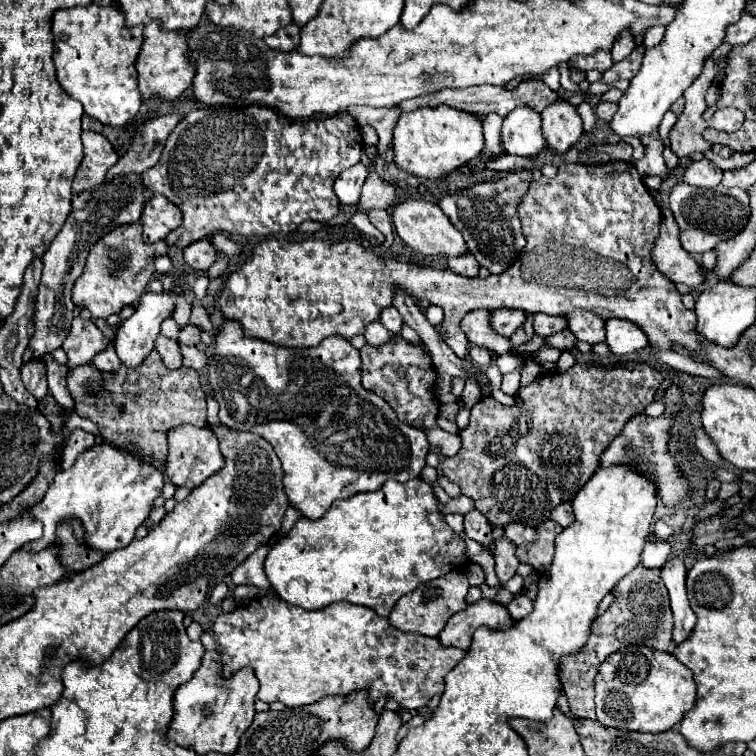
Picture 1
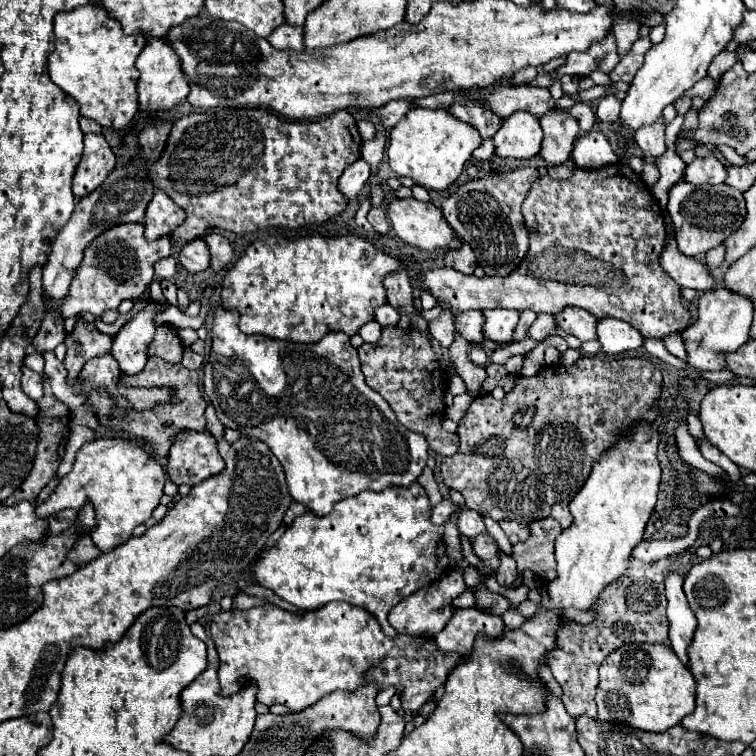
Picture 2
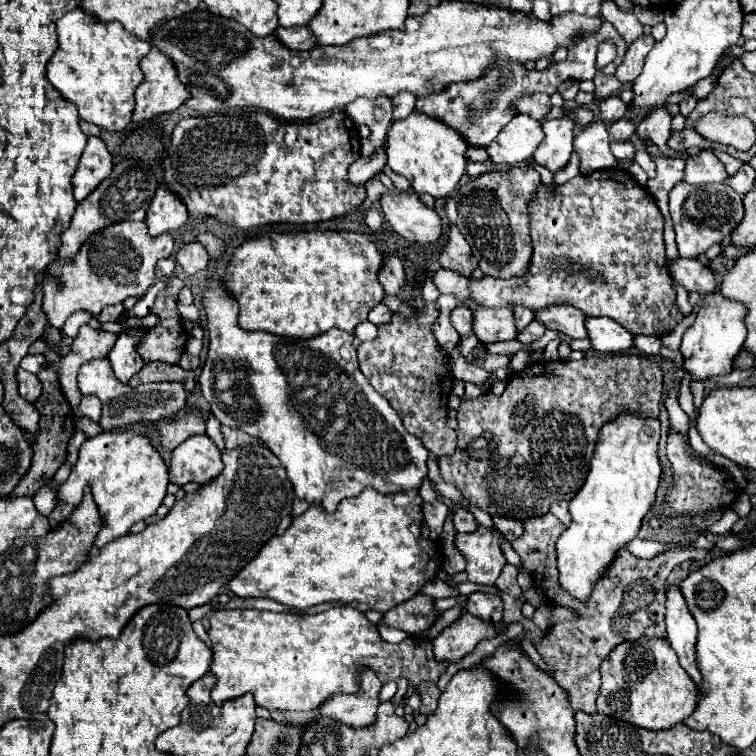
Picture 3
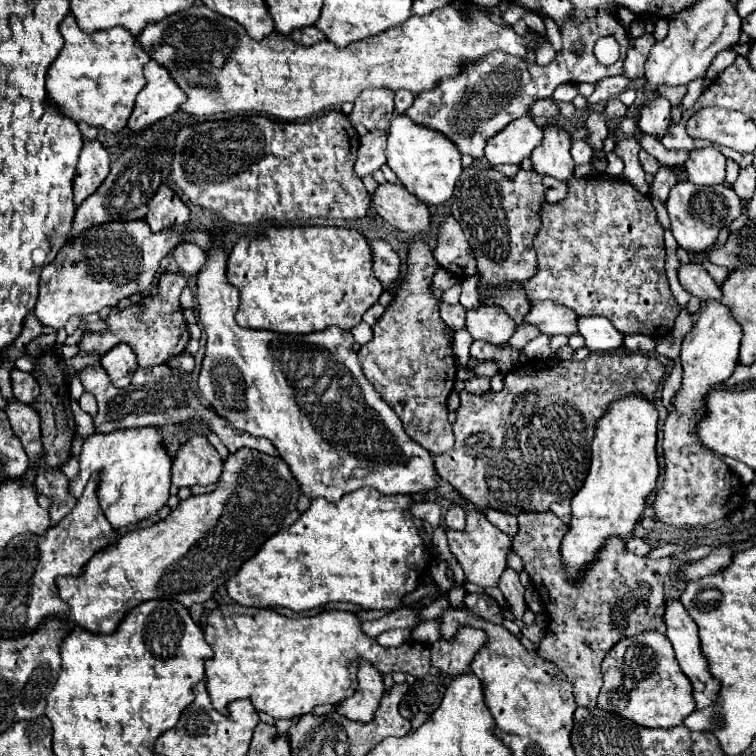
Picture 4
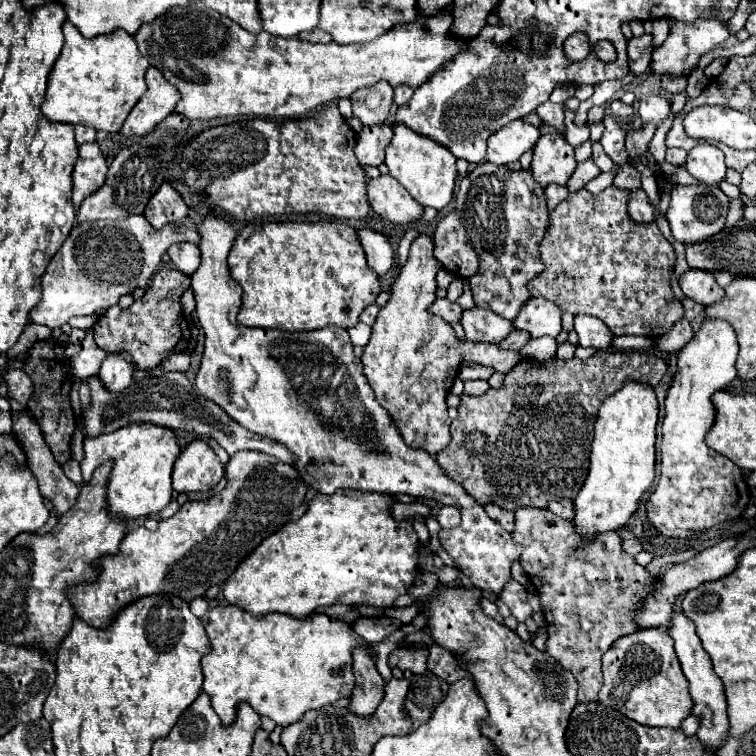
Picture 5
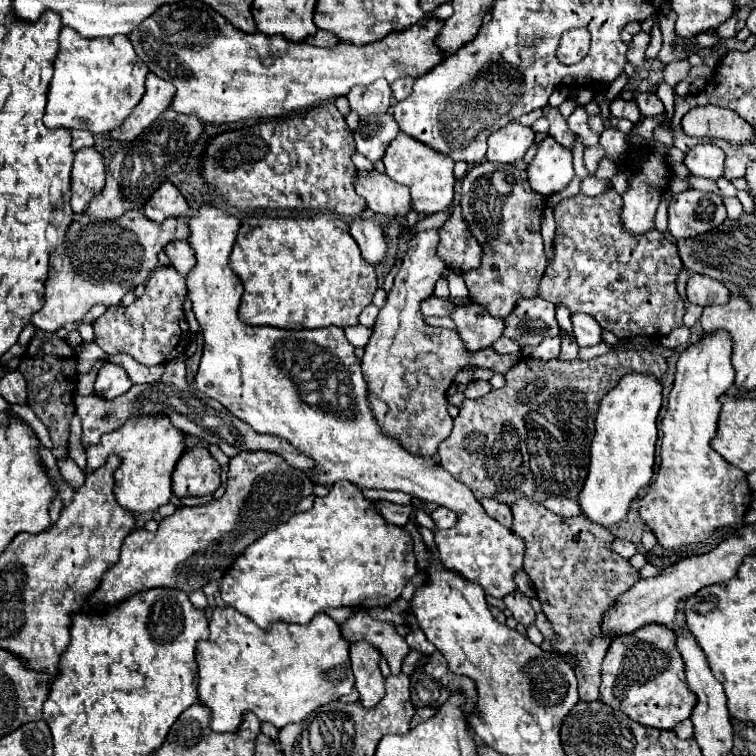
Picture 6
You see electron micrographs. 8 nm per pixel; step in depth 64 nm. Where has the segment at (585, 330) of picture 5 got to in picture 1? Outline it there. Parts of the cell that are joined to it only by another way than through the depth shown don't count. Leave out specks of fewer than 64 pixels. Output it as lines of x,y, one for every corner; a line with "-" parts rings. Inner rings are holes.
612,318
606,322
606,344
610,346
612,354
624,356
646,348
648,336
640,332
636,324
622,318

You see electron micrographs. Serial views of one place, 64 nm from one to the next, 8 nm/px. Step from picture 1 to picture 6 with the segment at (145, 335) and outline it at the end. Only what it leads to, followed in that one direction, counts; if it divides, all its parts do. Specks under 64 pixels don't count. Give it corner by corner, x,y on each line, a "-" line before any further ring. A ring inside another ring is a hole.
106,362
100,370
98,370
98,378
94,384
94,392
104,396
104,398
116,398
124,392
128,392
132,386
130,376
126,374
126,370
120,364
114,362

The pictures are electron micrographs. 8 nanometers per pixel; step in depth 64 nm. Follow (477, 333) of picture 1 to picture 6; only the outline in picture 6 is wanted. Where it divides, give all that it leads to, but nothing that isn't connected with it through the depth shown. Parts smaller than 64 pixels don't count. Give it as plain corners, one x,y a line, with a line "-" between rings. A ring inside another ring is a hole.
430,296
430,298
422,304
424,316
450,316
454,308
456,308
454,302
444,300
444,298
436,298
436,296

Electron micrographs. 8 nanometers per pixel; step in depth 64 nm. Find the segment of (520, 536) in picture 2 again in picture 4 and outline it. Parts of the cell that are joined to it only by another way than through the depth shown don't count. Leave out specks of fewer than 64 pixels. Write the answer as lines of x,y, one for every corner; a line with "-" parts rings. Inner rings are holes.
488,512
486,518
492,520
492,524
498,526
510,538
514,538
518,534
518,520
514,516
508,516
508,514
502,514
502,512

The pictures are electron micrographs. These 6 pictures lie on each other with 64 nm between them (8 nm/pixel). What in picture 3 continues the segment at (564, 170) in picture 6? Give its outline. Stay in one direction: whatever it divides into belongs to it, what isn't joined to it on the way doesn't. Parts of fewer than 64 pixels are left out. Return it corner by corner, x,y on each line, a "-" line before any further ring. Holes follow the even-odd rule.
572,118
546,120
542,122
542,130
546,138
534,152
534,160
546,166
550,172
556,172
570,160
574,140
574,120

